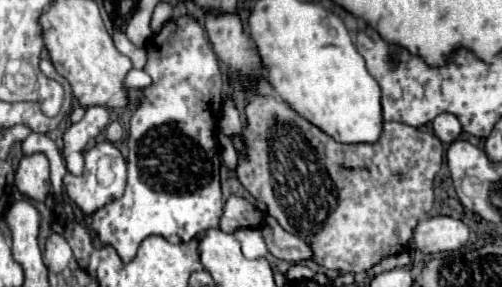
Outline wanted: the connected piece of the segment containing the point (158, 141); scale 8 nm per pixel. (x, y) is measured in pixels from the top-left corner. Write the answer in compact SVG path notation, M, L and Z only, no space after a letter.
M192 17L172 19L172 21L166 23L166 27L162 27L162 31L158 35L154 35L146 43L146 49L148 49L148 63L144 67L144 71L154 81L152 81L150 87L146 87L142 91L144 97L140 101L140 107L134 111L134 115L130 119L130 137L128 137L130 155L128 155L128 185L126 185L126 191L124 191L124 195L120 199L108 203L100 211L96 211L96 213L92 213L92 215L86 217L88 225L98 233L100 241L106 243L106 245L112 245L118 251L118 255L122 257L122 261L126 261L126 263L130 259L134 259L134 255L138 251L138 245L146 237L150 237L150 235L162 235L170 243L188 243L188 241L200 237L206 229L218 227L220 225L220 217L222 217L222 209L224 209L224 197L222 197L222 191L220 191L220 155L218 155L218 147L216 147L216 141L214 141L214 127L218 123L218 113L220 113L220 105L222 105L222 75L220 75L218 59L216 59L210 43L208 43L208 39L204 37L204 29Z

